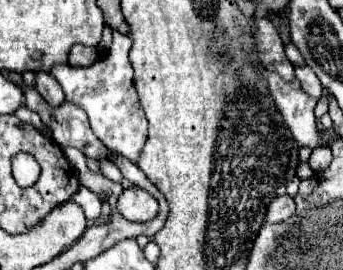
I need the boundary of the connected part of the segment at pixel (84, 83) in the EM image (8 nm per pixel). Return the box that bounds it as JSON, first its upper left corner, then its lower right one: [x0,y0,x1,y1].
[50,32,148,162]

